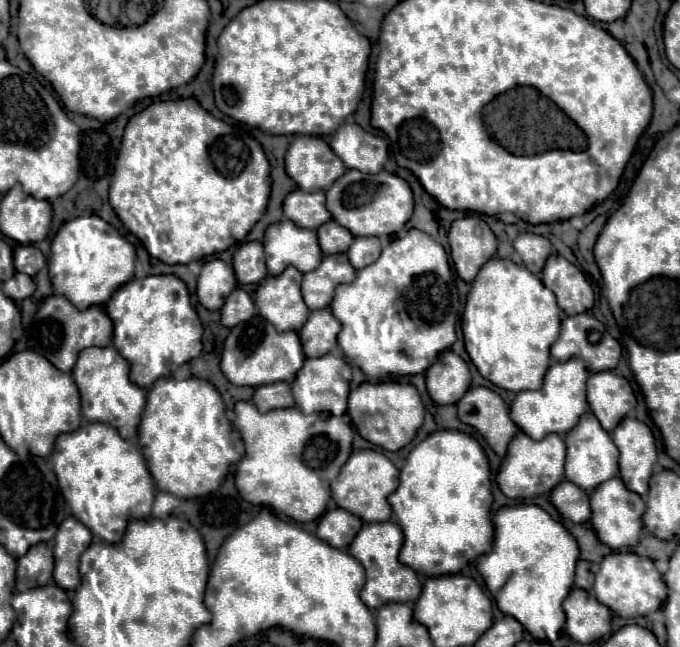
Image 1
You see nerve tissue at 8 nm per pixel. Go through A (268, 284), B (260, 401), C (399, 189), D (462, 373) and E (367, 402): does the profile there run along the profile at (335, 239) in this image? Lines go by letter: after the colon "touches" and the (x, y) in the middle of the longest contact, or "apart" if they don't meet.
A: apart
B: apart
C: touches (343, 227)
D: apart
E: apart

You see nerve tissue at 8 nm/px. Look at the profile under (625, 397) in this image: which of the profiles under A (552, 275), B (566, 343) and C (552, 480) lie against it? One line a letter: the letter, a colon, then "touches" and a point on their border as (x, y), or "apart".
A: apart
B: touches (601, 371)
C: apart

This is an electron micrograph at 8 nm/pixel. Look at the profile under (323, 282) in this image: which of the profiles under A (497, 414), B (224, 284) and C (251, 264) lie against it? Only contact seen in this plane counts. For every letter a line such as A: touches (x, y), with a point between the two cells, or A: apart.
A: apart
B: apart
C: apart

